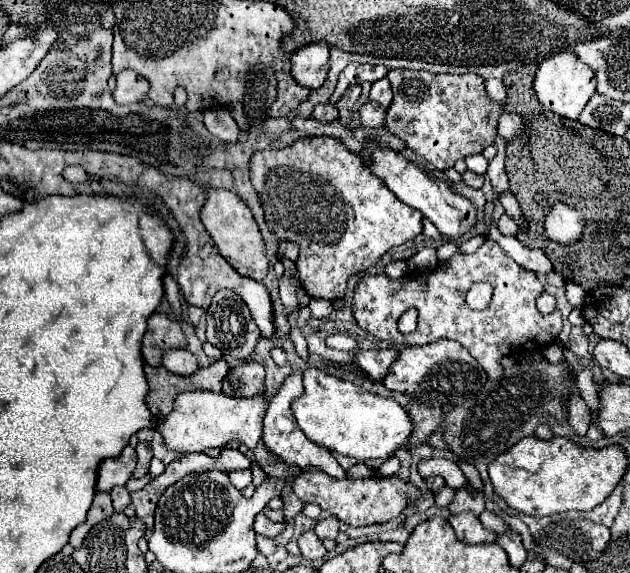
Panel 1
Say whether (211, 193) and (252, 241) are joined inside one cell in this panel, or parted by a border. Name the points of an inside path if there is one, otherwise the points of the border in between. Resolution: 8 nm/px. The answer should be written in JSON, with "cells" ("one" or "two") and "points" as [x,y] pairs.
{"cells":"one","points":[[220,227]]}

